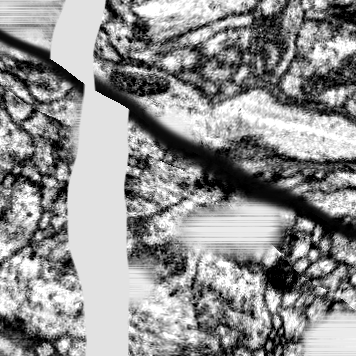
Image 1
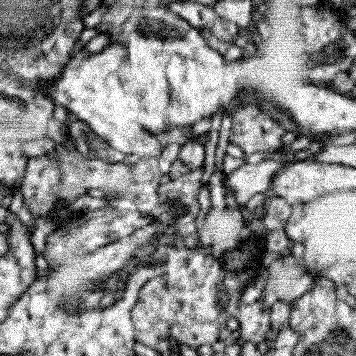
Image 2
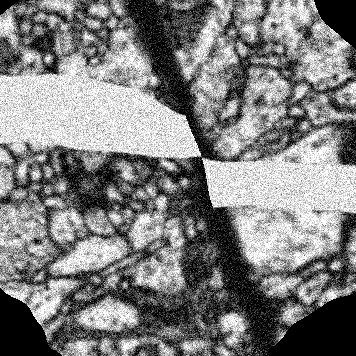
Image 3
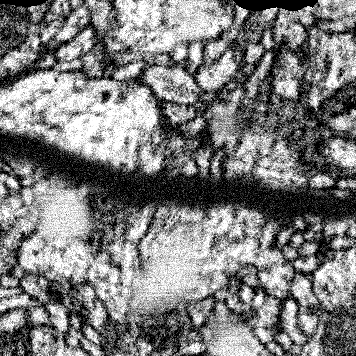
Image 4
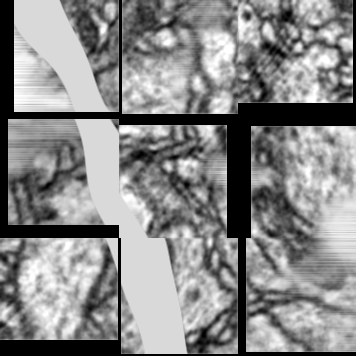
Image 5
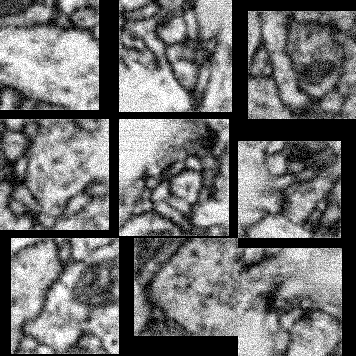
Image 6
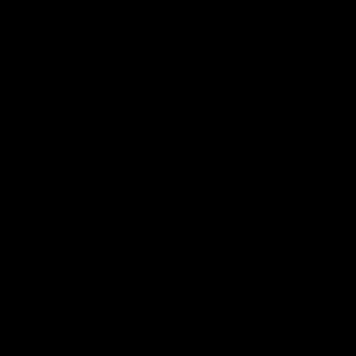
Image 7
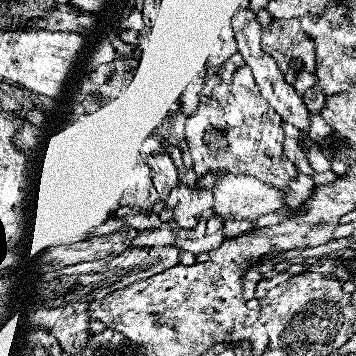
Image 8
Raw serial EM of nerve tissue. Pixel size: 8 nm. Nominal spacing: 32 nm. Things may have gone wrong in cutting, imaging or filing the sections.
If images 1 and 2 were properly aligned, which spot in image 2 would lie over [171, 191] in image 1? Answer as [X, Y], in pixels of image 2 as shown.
[132, 222]

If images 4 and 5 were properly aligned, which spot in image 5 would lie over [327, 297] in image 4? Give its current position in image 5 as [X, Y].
[327, 10]

